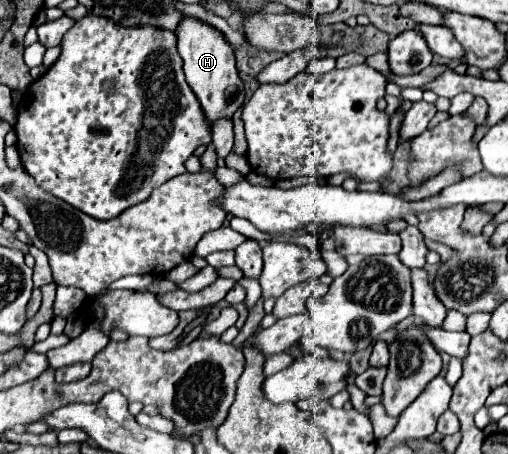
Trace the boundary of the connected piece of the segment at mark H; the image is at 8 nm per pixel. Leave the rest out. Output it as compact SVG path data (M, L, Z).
M184 16L176 28L176 36L178 36L178 52L184 60L186 82L198 96L198 100L208 116L208 122L212 124L218 118L232 118L232 114L244 102L244 86L242 86L242 80L238 78L234 50L226 42L224 34L218 28L206 24L198 18Z

